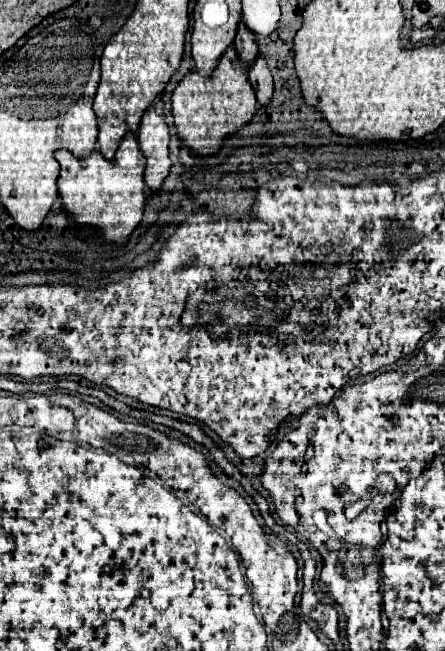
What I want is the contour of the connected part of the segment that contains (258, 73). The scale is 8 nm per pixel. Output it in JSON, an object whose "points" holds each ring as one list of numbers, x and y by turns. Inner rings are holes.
{"points":[[257,57,257,63,253,63,247,77,249,77,251,87,255,89,257,103,261,107,267,107,271,103,271,95,273,95,273,77,271,77,271,71,263,57]]}

